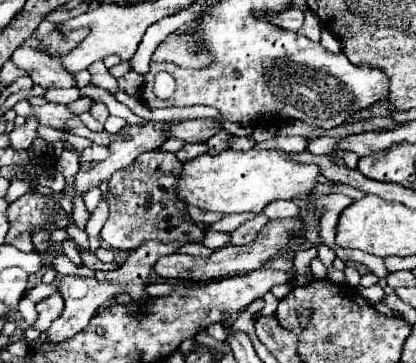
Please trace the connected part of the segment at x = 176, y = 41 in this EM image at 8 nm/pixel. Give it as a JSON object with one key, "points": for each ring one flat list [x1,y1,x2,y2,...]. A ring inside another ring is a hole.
{"points":[[170,34,152,54,152,62,174,62,182,68,202,68,214,62,214,56,192,34]]}

